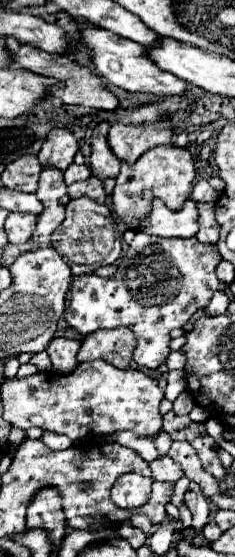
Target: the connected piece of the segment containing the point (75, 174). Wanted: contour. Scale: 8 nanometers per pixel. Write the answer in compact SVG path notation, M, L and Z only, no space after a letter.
M70 164L66 168L66 172L64 172L64 180L66 180L66 184L72 184L72 182L78 182L78 180L88 178L90 174L92 172L90 172L90 168L86 164Z

